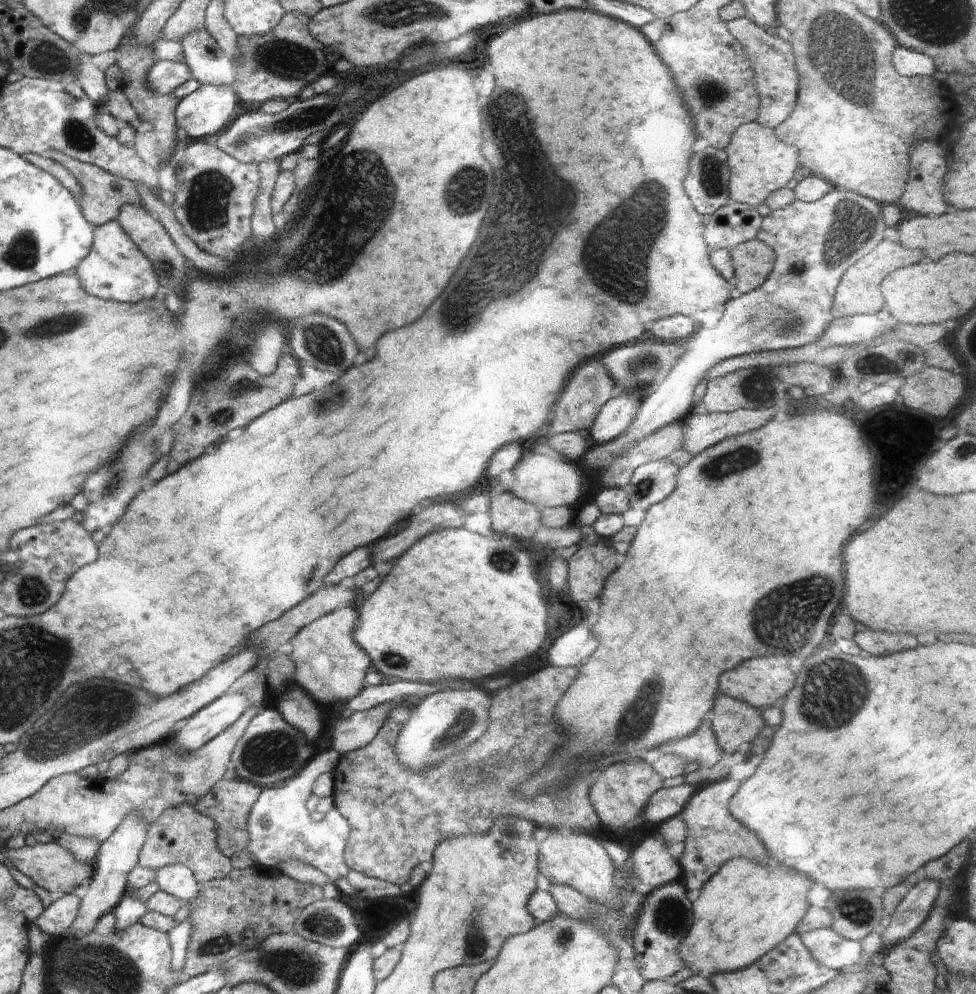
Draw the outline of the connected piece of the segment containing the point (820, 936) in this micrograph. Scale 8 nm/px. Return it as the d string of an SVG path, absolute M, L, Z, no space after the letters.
M830 928L812 930L802 934L800 938L804 946L810 950L812 958L822 966L844 970L854 966L860 958L860 944L840 938Z

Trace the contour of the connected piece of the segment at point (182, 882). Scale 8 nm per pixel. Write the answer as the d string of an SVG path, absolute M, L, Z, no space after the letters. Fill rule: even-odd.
M181 863L168 864L155 870L155 881L160 891L174 896L177 900L190 902L198 896L198 882L192 870Z

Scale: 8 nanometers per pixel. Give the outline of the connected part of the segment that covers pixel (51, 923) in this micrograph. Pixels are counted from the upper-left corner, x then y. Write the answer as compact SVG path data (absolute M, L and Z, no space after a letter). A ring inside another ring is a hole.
M66 893L62 898L54 900L48 908L44 910L43 915L39 918L39 928L47 933L50 937L55 938L62 936L70 924L78 916L80 908L80 898L73 893Z

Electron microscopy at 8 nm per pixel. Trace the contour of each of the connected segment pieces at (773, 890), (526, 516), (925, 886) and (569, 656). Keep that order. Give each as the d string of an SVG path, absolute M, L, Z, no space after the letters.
M730 860L694 902L694 926L680 945L679 954L689 968L710 974L740 970L790 936L806 914L806 896L812 886L808 876L778 866L760 866L752 860Z
M508 492L492 500L490 516L492 528L498 534L506 534L518 540L532 540L540 528L538 508L530 502L514 498Z
M926 878L926 880L918 882L894 910L894 918L882 936L884 944L892 946L892 944L898 944L900 940L908 938L910 934L914 934L916 928L928 918L930 910L936 904L938 894L940 894L938 880Z
M586 622L574 626L572 630L564 632L550 648L550 664L564 668L564 666L574 666L586 660L594 650L598 648L596 636L592 636L592 630Z

